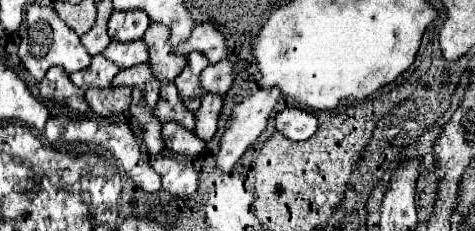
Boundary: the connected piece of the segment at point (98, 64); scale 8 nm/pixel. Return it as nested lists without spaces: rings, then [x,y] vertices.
[[[92,56],[92,62],[88,68],[70,74],[70,80],[74,86],[88,90],[88,88],[108,88],[112,78],[120,72],[116,64],[110,64],[104,56]]]

